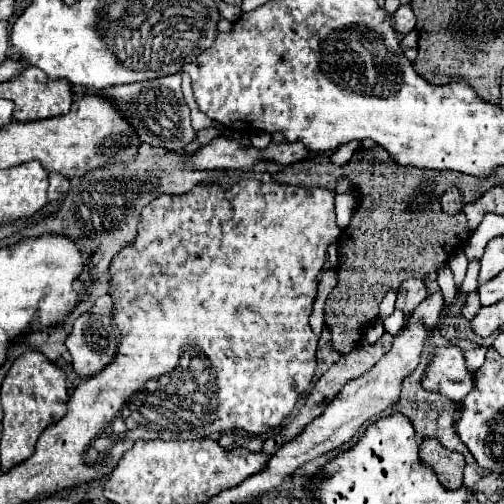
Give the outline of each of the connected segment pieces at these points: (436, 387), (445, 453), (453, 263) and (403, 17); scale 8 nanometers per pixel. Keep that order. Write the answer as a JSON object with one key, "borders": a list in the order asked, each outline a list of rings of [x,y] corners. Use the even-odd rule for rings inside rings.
{"borders":[[[[433,347],[421,385],[461,403],[473,387],[473,375],[465,367],[463,351],[459,347]]],[[[429,437],[421,443],[419,459],[431,467],[445,489],[459,489],[463,483],[463,467],[465,459],[457,451],[445,449],[435,437]]],[[[455,255],[451,261],[449,261],[449,267],[451,267],[451,273],[453,273],[453,279],[455,279],[455,285],[461,285],[463,279],[465,279],[465,271],[467,271],[467,261],[463,255]]],[[[401,5],[397,9],[397,13],[393,15],[393,25],[395,25],[395,31],[403,33],[403,35],[407,35],[409,31],[415,29],[415,15],[409,5]]]]}

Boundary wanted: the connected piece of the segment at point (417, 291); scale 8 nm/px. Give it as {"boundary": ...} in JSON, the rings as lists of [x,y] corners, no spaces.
{"boundary":[[[405,279],[399,287],[399,295],[397,295],[397,309],[403,311],[405,317],[409,317],[413,313],[413,309],[427,297],[425,293],[425,283],[421,279]]]}

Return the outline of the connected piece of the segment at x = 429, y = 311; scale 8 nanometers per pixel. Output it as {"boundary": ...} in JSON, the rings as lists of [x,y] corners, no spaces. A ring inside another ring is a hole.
{"boundary":[[[437,291],[437,293],[433,293],[433,295],[429,295],[429,297],[415,309],[415,313],[413,313],[407,321],[413,321],[415,317],[417,317],[417,319],[423,319],[425,325],[427,325],[427,329],[431,331],[433,325],[435,325],[435,321],[439,319],[441,307],[443,307],[443,295]]]}

